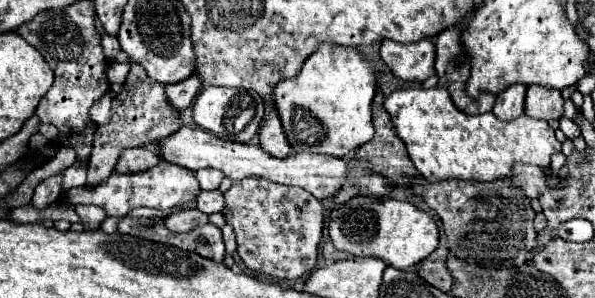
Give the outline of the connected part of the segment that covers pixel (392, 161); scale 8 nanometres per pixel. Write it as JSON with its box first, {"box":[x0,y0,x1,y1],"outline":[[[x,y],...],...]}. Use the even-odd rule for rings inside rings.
{"box":[356,93,418,185],"outline":[[[380,93],[372,101],[372,123],[376,133],[370,143],[356,149],[356,159],[362,167],[388,177],[392,185],[410,185],[410,175],[418,173],[406,153],[406,147],[396,137],[390,115],[382,107],[382,101],[384,97]]]}

